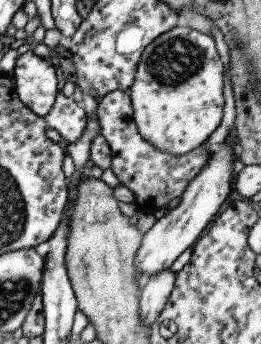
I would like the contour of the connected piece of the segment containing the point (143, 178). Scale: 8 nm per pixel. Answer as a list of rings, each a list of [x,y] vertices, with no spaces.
[[[111,91],[97,99],[96,119],[99,123],[99,134],[105,138],[111,151],[110,169],[119,184],[128,188],[134,196],[133,204],[137,210],[142,213],[154,213],[160,208],[166,208],[167,202],[171,198],[177,198],[185,190],[187,183],[204,167],[205,161],[208,159],[209,152],[206,156],[203,152],[202,145],[196,149],[190,150],[185,154],[173,156],[172,154],[160,151],[147,141],[144,141],[136,129],[132,119],[132,106],[127,91]]]

